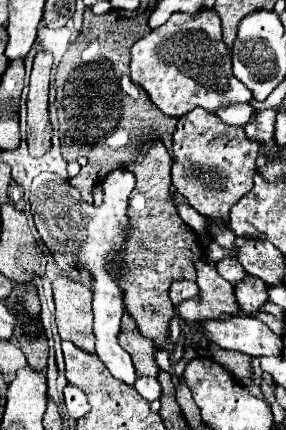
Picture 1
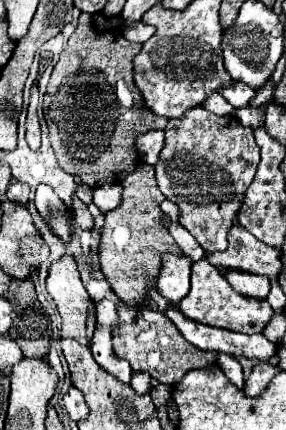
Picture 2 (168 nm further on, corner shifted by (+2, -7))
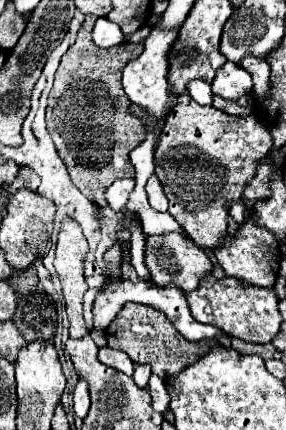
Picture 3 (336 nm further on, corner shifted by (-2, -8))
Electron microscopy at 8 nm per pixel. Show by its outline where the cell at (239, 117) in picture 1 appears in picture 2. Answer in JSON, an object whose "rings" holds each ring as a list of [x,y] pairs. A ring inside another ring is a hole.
{"rings":[[[208,95],[208,99],[204,101],[204,109],[212,111],[214,115],[232,115],[234,113],[234,107],[220,95]]]}

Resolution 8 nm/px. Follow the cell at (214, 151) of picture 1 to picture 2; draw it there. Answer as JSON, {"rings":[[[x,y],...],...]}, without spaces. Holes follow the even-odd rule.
{"rings":[[[192,107],[184,119],[170,119],[164,133],[166,143],[154,167],[158,189],[178,205],[178,223],[194,235],[204,255],[224,251],[228,231],[260,163],[260,147],[252,131],[240,127],[234,115],[218,117],[204,107]]]}

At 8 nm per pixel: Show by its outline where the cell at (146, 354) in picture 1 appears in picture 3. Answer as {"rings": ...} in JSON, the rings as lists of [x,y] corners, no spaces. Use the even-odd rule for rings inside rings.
{"rings":[[[128,302],[118,312],[116,320],[106,328],[106,338],[108,338],[108,346],[126,352],[134,364],[150,364],[152,374],[160,376],[162,380],[186,370],[198,358],[202,358],[214,346],[218,346],[216,340],[202,340],[202,342],[184,340],[160,310],[148,308],[144,304],[134,304],[134,302]]]}

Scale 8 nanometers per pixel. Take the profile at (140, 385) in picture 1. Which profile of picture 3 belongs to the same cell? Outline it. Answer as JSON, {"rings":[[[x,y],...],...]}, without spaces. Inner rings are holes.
{"rings":[[[142,364],[142,366],[136,366],[136,370],[134,370],[134,382],[136,382],[136,386],[140,386],[140,388],[148,388],[148,378],[150,378],[150,366],[146,366],[146,364]]]}

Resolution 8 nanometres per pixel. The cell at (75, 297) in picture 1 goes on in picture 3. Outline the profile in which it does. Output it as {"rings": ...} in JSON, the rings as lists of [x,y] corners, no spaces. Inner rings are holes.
{"rings":[[[64,220],[60,234],[58,234],[58,244],[56,244],[56,260],[54,260],[54,268],[56,274],[62,282],[62,294],[64,294],[64,304],[66,304],[66,312],[68,312],[68,320],[70,320],[70,338],[84,338],[90,334],[90,330],[86,328],[86,322],[82,318],[82,296],[88,290],[86,280],[84,280],[84,258],[88,252],[88,242],[80,230],[80,226],[74,224],[74,220]]]}

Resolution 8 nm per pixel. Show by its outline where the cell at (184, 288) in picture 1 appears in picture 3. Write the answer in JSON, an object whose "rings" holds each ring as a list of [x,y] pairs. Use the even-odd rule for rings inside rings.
{"rings":[[[172,232],[172,234],[160,234],[160,236],[146,236],[146,266],[152,274],[152,282],[156,286],[168,286],[176,284],[182,292],[192,292],[198,282],[212,270],[212,262],[208,254],[198,248],[192,240],[186,236]]]}

